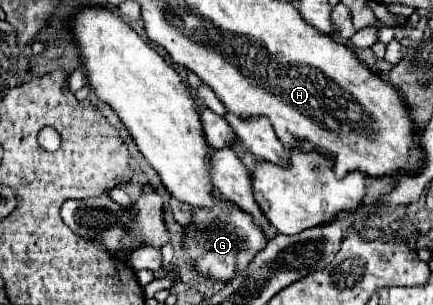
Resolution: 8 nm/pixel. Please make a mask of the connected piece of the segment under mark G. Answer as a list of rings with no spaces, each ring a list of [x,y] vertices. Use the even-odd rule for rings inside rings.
[[[216,200],[212,208],[194,210],[194,226],[184,228],[184,246],[194,262],[194,266],[212,276],[214,280],[232,280],[238,270],[244,270],[248,262],[266,246],[264,232],[256,226],[254,218],[234,204]]]

